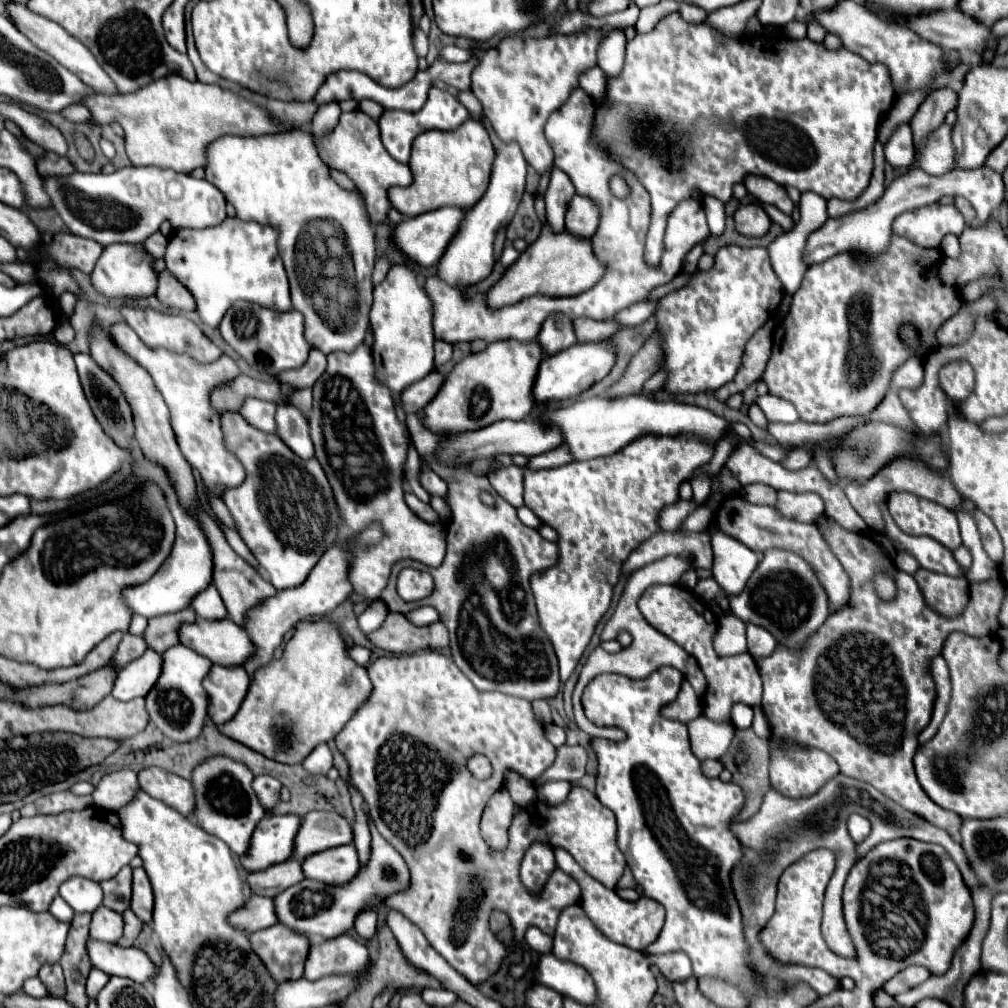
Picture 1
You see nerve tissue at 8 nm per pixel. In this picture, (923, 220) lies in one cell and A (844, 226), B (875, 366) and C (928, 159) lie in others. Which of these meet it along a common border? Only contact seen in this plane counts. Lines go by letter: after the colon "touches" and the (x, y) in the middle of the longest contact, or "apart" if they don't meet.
A: touches (909, 210)
B: touches (913, 242)
C: apart

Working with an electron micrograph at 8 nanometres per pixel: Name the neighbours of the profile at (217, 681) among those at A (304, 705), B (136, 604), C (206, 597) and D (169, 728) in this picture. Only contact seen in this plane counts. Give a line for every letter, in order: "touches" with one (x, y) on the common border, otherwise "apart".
A: touches (240, 705)
B: apart
C: apart
D: touches (206, 691)

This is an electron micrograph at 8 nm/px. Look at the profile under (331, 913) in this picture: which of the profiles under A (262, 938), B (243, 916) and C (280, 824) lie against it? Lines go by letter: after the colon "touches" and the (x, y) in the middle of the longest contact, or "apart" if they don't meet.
A: touches (295, 931)
B: touches (274, 911)
C: apart

